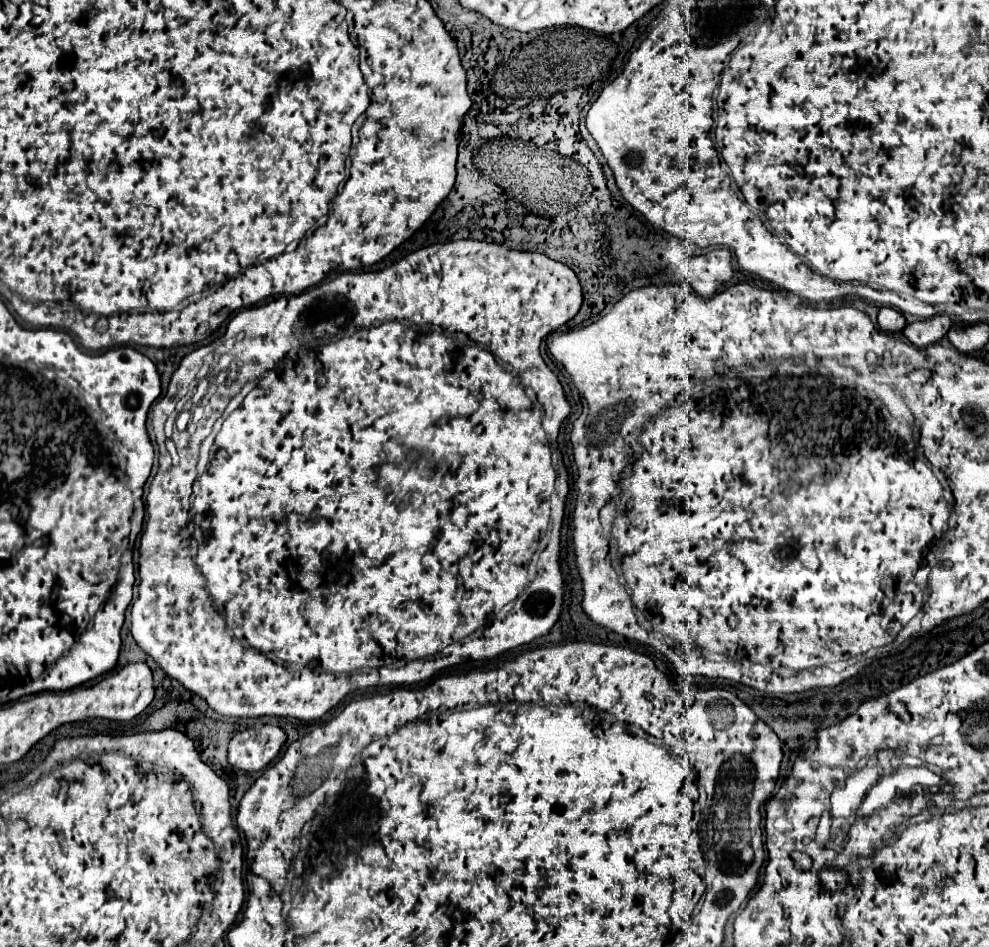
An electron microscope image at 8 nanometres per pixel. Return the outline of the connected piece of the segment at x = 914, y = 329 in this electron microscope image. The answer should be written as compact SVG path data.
M938 314L932 316L928 320L916 320L912 324L906 324L906 328L902 330L902 334L918 348L930 346L934 342L938 342L942 336L946 336L946 332L950 330L950 318L946 314Z

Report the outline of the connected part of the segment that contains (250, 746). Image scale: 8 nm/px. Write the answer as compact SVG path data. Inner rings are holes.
M266 724L262 730L238 732L228 746L228 760L244 772L266 768L286 744L286 732L280 726Z

